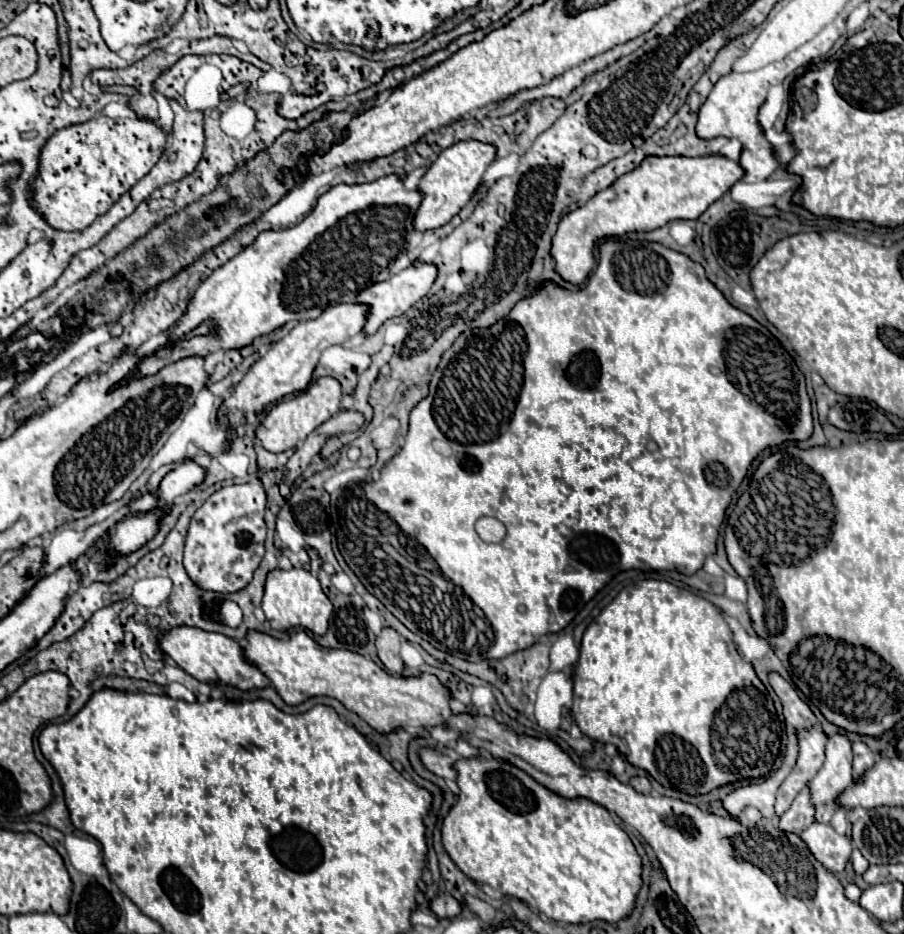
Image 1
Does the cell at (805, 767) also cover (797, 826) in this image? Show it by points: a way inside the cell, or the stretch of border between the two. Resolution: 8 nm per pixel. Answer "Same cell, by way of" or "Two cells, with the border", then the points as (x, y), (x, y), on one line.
Two cells, with the border (777, 818), (779, 816), (782, 816), (785, 812), (788, 812), (788, 809), (792, 806), (794, 799), (808, 786)

